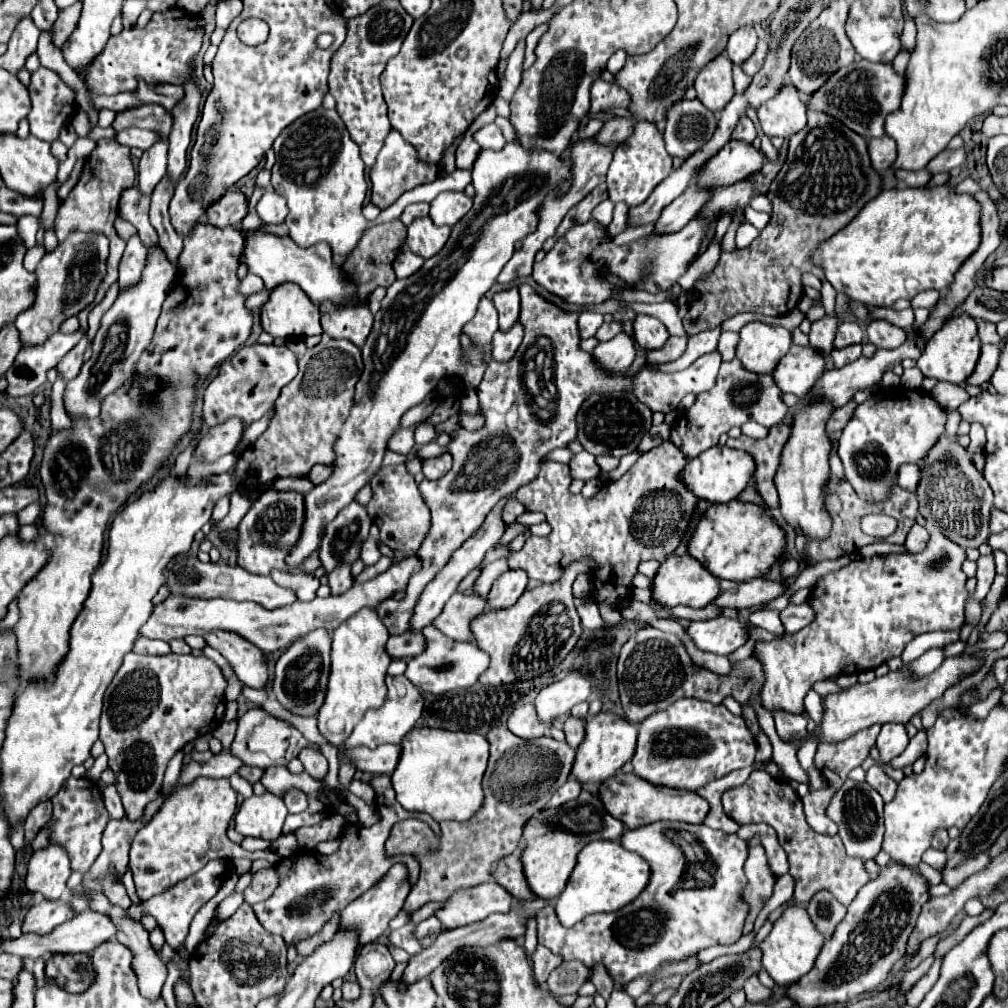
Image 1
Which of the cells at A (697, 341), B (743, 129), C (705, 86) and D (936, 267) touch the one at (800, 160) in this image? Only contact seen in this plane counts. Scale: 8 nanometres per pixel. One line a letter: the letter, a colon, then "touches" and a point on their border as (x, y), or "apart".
A: touches (703, 331)
B: apart
C: apart
D: touches (842, 228)

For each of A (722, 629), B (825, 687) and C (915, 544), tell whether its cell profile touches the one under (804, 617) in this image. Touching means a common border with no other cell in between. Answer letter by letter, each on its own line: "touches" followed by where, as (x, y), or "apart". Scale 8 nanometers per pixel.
A: apart
B: apart
C: apart

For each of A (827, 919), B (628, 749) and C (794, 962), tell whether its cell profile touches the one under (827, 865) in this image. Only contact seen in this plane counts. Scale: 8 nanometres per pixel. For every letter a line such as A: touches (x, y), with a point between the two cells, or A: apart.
A: touches (831, 892)
B: apart
C: touches (798, 903)

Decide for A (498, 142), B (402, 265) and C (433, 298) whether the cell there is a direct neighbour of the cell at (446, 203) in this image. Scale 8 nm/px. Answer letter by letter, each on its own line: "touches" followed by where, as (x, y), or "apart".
A: apart
B: apart
C: touches (464, 214)

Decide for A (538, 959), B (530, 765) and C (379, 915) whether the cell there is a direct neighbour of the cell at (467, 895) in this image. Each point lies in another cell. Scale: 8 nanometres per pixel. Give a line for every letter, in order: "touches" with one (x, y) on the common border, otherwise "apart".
A: apart
B: touches (466, 887)
C: apart

